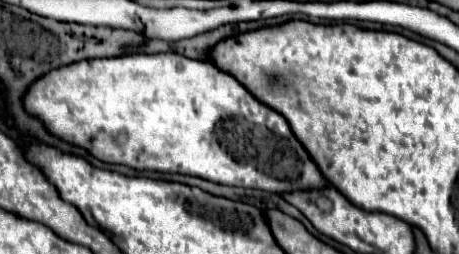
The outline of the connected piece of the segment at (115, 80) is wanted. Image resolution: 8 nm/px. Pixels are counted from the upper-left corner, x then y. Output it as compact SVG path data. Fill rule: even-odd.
M173 52L81 60L67 68L51 70L29 88L25 108L39 116L51 134L89 150L95 158L109 164L189 174L217 184L255 188L271 194L331 186L279 112L259 102L235 76L219 70L215 64ZM119 132L127 132L123 146L115 144Z

